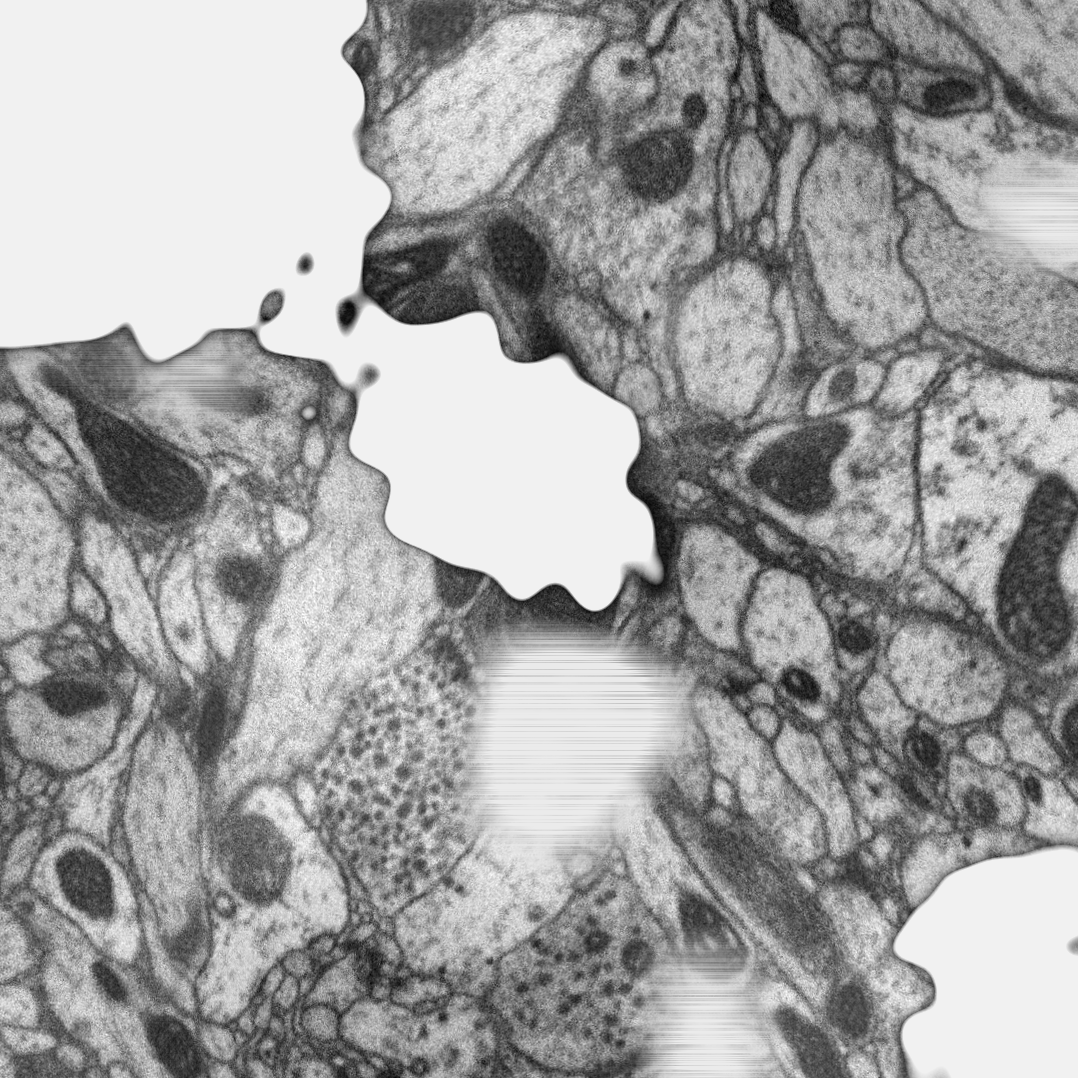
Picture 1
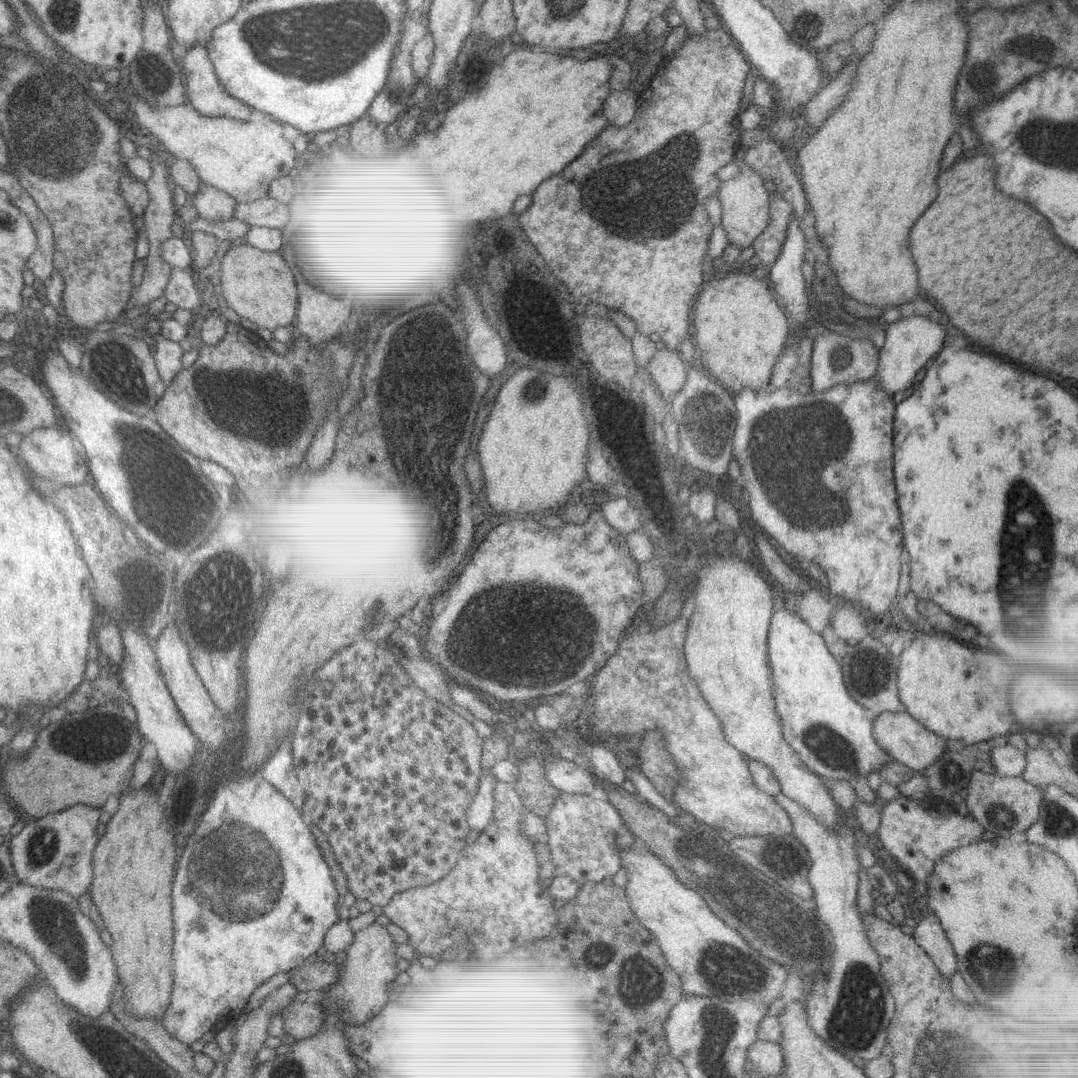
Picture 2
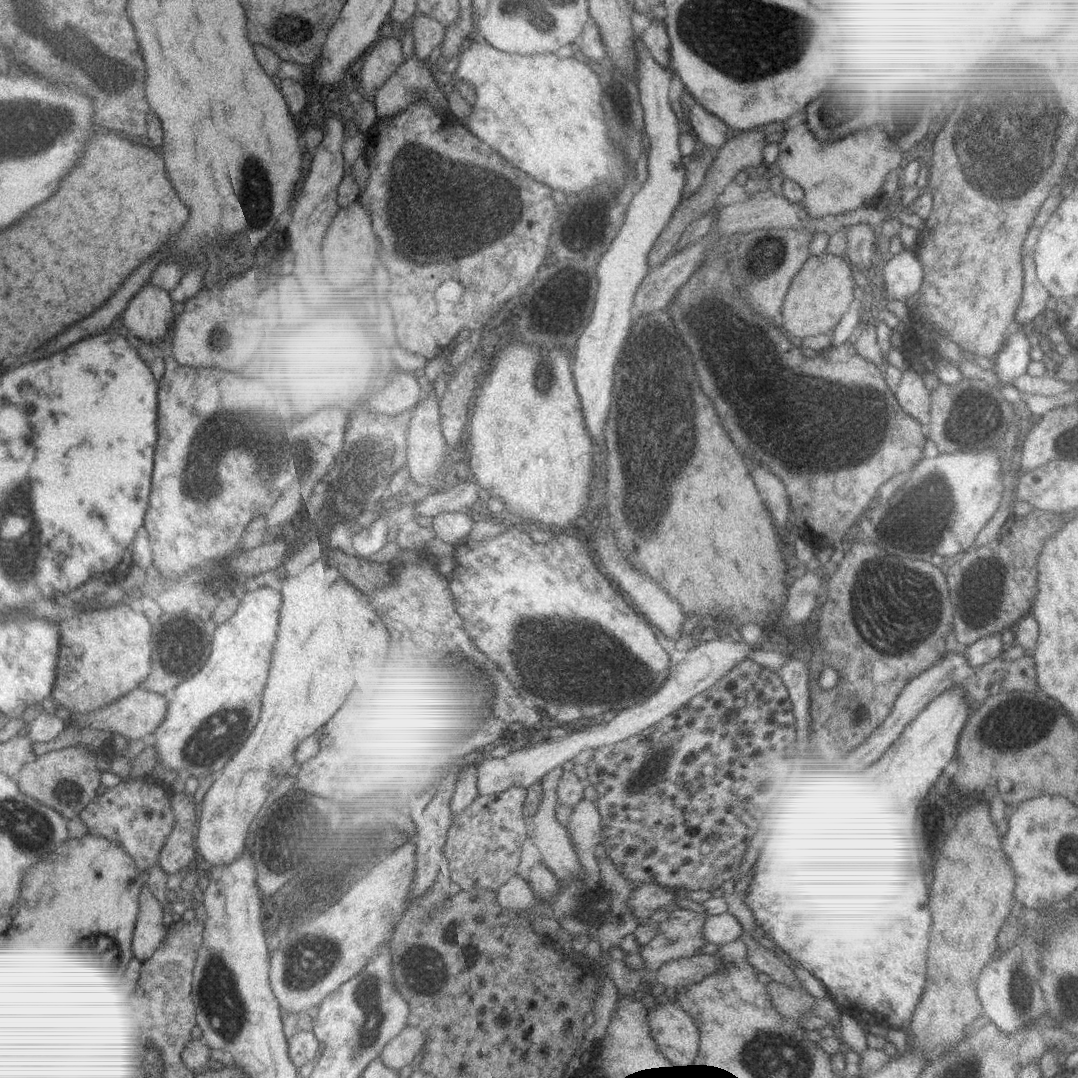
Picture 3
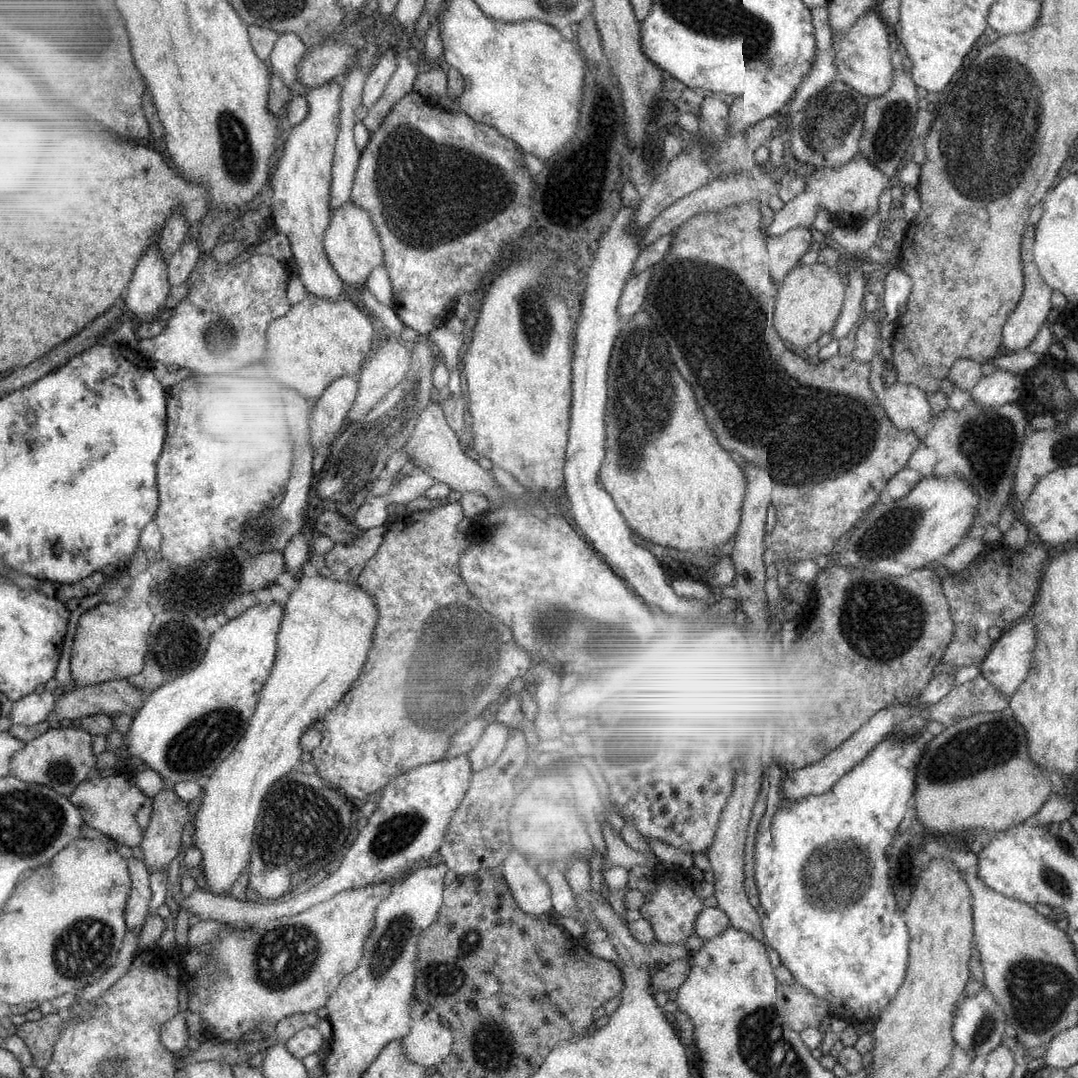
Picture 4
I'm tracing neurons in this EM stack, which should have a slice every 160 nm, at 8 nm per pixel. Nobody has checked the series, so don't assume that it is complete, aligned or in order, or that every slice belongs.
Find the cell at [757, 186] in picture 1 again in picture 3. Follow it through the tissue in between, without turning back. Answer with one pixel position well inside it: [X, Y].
[349, 251]

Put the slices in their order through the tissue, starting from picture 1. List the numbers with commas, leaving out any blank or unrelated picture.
1, 2, 3, 4

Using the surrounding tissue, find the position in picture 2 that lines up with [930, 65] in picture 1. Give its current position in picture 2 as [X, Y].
[983, 27]

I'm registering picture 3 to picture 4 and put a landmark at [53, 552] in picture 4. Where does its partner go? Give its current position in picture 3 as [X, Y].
[49, 548]

